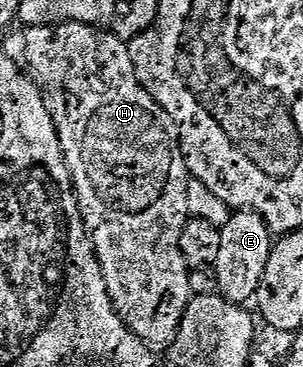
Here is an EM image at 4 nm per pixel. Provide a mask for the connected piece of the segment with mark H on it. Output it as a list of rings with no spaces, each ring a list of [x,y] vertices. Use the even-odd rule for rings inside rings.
[[[61,22],[55,26],[33,26],[25,29],[24,34],[24,58],[26,70],[34,79],[37,86],[44,91],[45,99],[48,103],[48,111],[52,113],[52,119],[56,125],[56,131],[60,137],[66,162],[70,168],[72,183],[78,196],[80,211],[84,217],[84,223],[88,229],[88,235],[92,237],[92,247],[96,249],[96,258],[100,262],[102,274],[106,280],[106,288],[110,292],[110,300],[118,312],[118,316],[147,346],[155,347],[175,334],[180,327],[180,322],[188,310],[188,303],[194,297],[192,290],[192,277],[194,271],[186,260],[186,228],[190,220],[194,217],[192,210],[192,182],[194,175],[190,168],[190,160],[184,151],[184,141],[180,135],[180,125],[150,96],[150,92],[141,84],[136,75],[134,60],[128,51],[129,43],[99,26],[88,26],[84,22]]]

